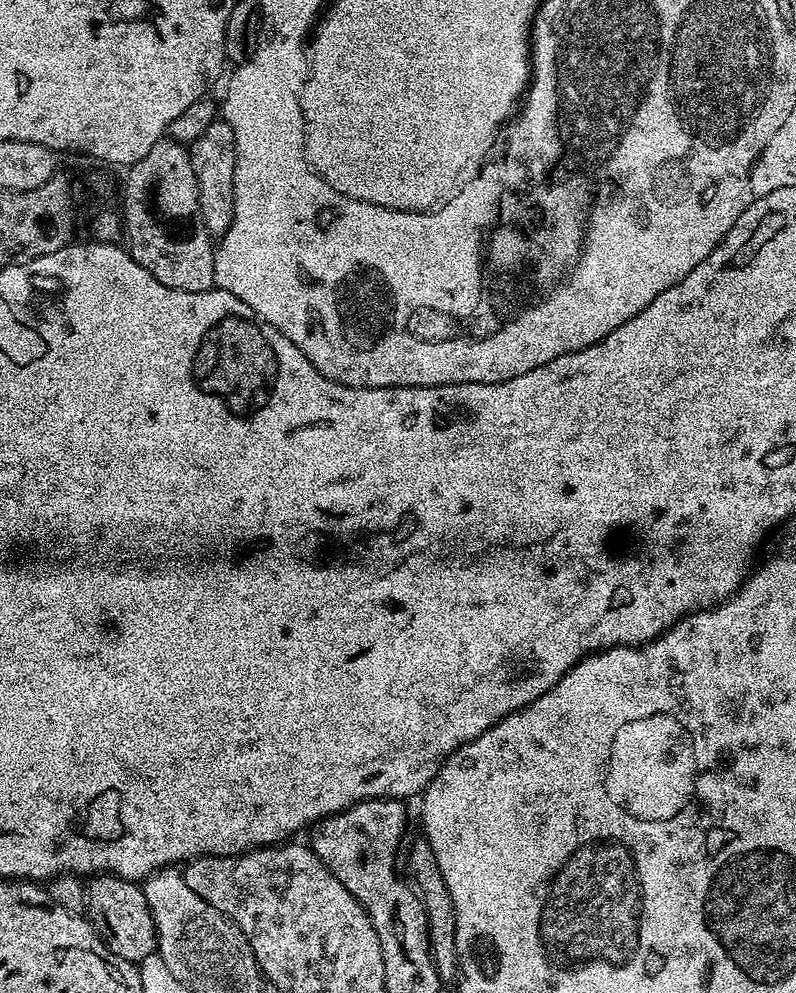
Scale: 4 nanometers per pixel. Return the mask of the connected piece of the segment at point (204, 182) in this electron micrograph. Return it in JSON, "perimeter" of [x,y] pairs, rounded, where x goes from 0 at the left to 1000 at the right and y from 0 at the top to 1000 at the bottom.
{"perimeter":[[[279,119],[266,122],[239,146],[244,175],[249,179],[249,211],[254,211],[254,224],[268,239],[281,237],[294,220],[294,163],[296,144],[294,131]]]}

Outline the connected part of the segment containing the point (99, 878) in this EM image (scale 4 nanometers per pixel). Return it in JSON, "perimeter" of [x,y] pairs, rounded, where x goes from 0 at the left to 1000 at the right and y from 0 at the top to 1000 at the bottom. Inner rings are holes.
{"perimeter":[[[121,880],[109,887],[108,893],[111,896],[108,924],[144,963],[173,973],[183,965],[197,962],[193,924],[188,920],[181,895],[172,887]]]}

